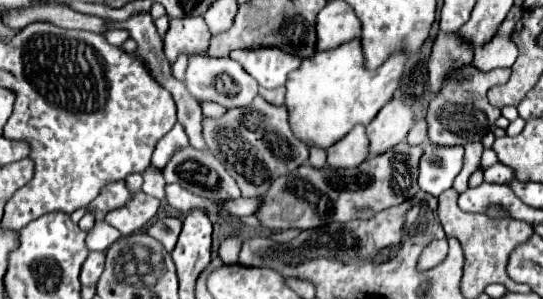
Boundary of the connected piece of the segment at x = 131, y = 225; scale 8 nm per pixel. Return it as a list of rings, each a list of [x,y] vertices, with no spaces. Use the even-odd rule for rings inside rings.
[[[141,173],[127,175],[125,183],[131,193],[131,200],[124,207],[107,213],[105,221],[117,227],[123,235],[129,235],[133,231],[145,229],[145,225],[155,217],[159,209],[159,199],[143,193]]]

